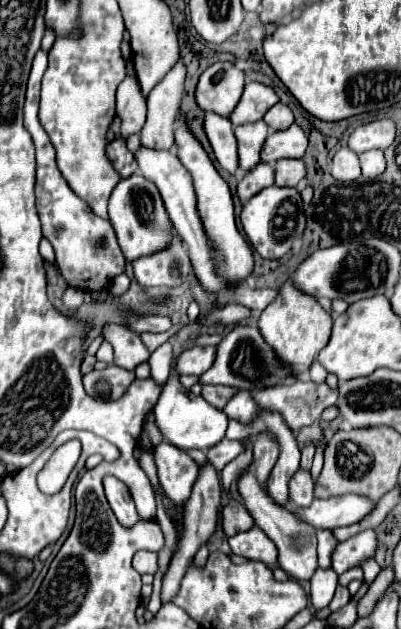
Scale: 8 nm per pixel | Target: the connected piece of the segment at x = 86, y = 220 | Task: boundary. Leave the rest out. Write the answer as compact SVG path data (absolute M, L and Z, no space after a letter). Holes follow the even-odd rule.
M43 49L37 51L33 59L33 69L27 83L27 99L25 99L25 129L31 133L35 141L35 153L37 153L37 183L35 183L35 195L37 195L37 213L43 225L43 235L51 241L55 249L55 261L65 277L65 281L83 291L101 291L105 285L125 271L125 257L117 245L113 227L107 219L97 217L85 201L81 201L67 185L67 181L61 177L61 171L57 169L55 161L55 147L49 141L49 135L45 133L41 121L39 121L39 93L41 93L41 79L47 69L47 53ZM97 239L105 241L103 249L95 249L93 243Z

